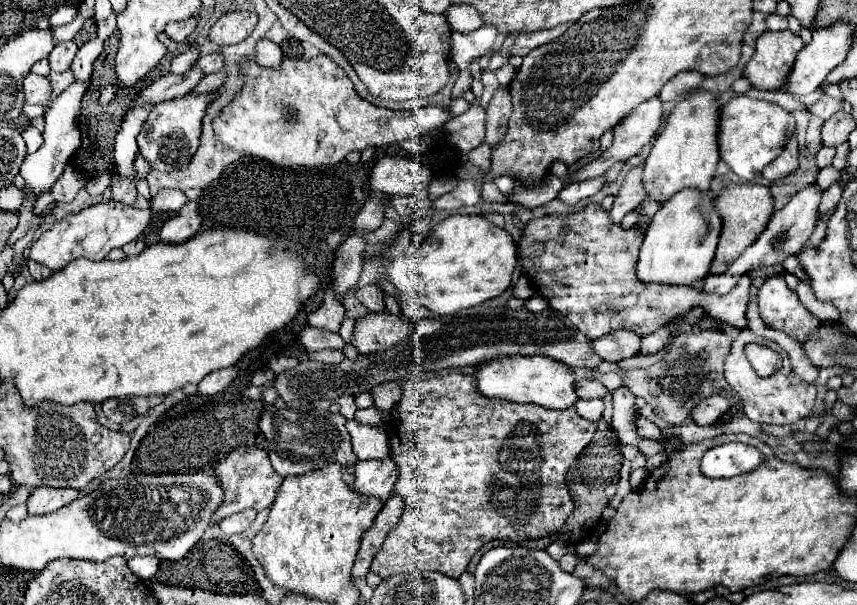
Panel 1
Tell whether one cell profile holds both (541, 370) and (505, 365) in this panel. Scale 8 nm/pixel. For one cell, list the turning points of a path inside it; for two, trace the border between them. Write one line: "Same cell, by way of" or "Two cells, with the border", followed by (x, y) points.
Same cell, by way of (509, 369)

